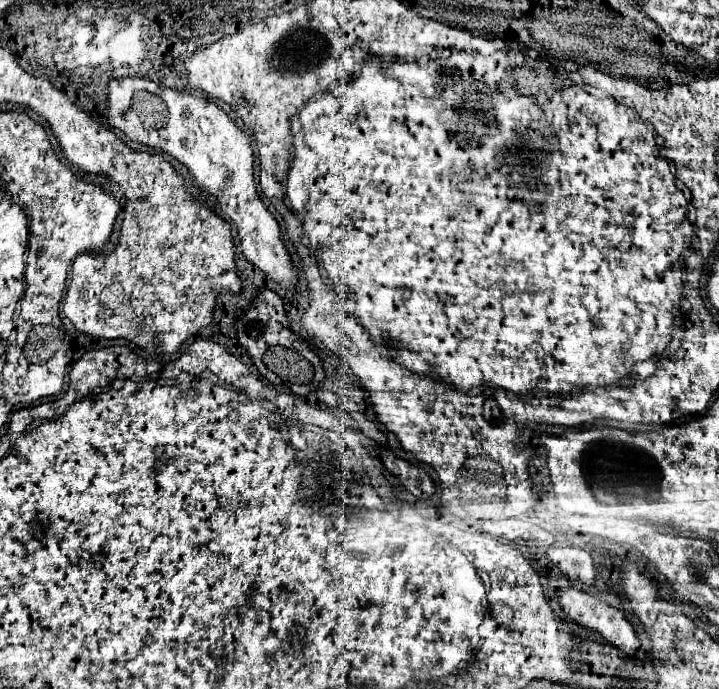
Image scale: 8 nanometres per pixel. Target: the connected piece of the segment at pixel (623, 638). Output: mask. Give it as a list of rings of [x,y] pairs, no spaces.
[[[575,587],[561,591],[561,605],[575,623],[597,631],[607,643],[615,645],[627,657],[635,657],[639,651],[641,641],[619,609]]]

